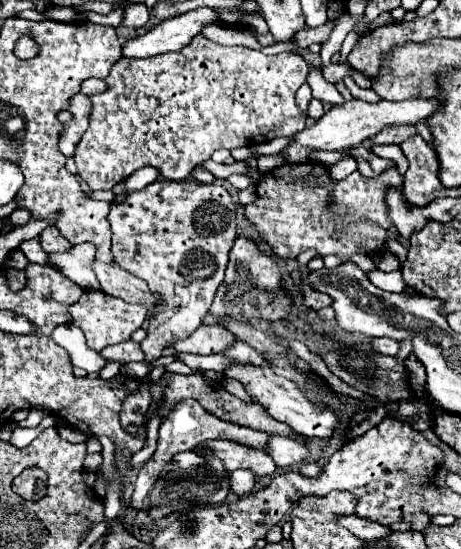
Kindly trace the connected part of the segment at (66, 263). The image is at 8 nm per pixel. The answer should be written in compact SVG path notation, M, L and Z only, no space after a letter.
M91 243L75 245L71 247L71 251L63 251L63 253L49 253L49 267L63 273L85 291L87 289L103 291L91 267L93 261L95 261L95 247Z

